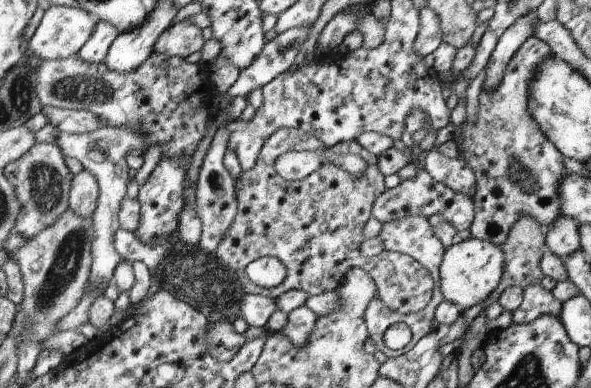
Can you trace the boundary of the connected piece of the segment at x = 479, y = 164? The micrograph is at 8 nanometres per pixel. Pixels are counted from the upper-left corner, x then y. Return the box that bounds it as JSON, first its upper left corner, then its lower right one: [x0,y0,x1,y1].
[459,38,568,246]

